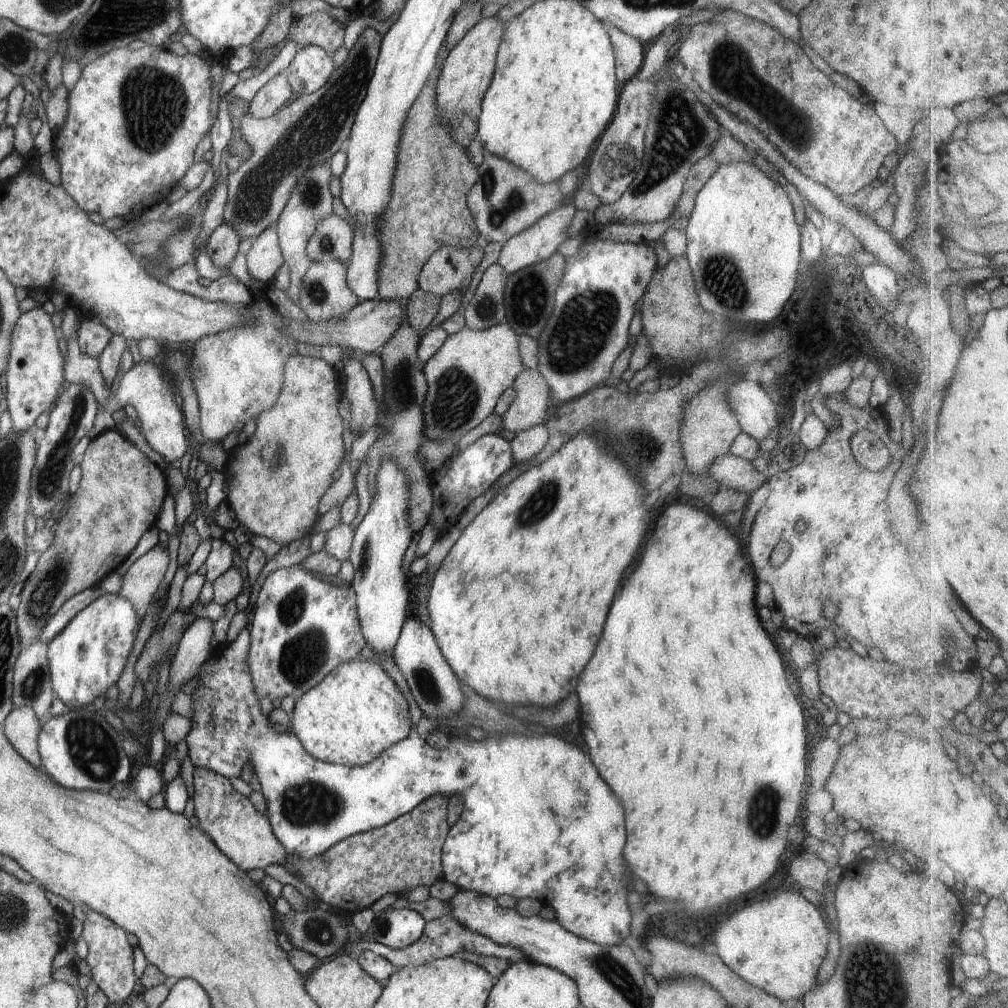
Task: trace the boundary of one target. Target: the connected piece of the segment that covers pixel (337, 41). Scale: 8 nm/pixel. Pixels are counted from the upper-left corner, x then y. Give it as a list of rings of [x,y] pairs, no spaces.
[[[328,11],[298,16],[291,26],[288,43],[297,43],[301,48],[316,45],[332,56],[343,45],[347,25],[348,22],[340,24]]]

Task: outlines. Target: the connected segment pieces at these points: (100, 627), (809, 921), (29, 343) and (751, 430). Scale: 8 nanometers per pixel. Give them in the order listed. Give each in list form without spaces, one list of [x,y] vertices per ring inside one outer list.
[[[106,592],[78,612],[62,632],[48,642],[47,659],[55,696],[68,708],[104,700],[105,692],[124,672],[140,625],[137,608],[130,599],[116,593]]]
[[[786,887],[772,899],[756,902],[735,911],[724,924],[714,930],[713,943],[721,962],[731,968],[737,976],[790,1004],[804,998],[817,984],[817,974],[829,945],[828,924],[827,917],[821,909],[810,903],[800,892]]]
[[[40,304],[22,313],[17,326],[13,328],[13,350],[3,379],[7,409],[12,417],[10,431],[27,431],[42,412],[51,410],[52,404],[60,396],[60,386],[65,380],[65,358],[58,347],[59,338],[59,329],[54,327],[51,316]]]
[[[745,378],[727,390],[727,401],[744,433],[761,442],[778,427],[776,403],[760,383]]]

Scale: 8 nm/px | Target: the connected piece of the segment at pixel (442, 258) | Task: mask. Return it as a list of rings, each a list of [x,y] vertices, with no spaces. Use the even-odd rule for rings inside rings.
[[[480,238],[474,247],[457,249],[445,245],[439,248],[422,267],[419,287],[439,297],[455,290],[464,294],[488,244],[486,239]]]

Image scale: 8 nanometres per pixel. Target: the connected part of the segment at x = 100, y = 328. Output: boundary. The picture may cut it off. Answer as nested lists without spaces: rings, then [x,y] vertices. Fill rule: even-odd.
[[[86,317],[79,326],[77,341],[80,350],[88,358],[96,359],[108,346],[112,335],[113,332],[109,331],[109,328],[106,328],[106,325],[98,317]]]

